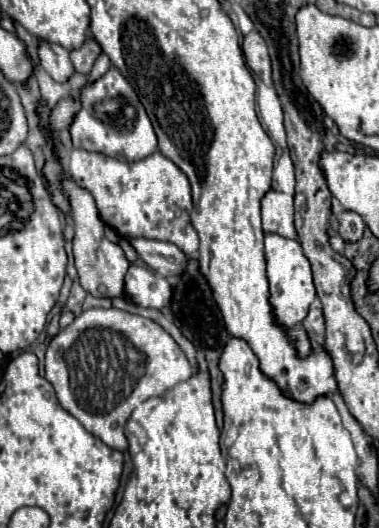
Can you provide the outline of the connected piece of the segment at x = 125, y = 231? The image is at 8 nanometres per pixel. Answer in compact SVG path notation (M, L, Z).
M72 150L64 170L70 180L92 194L100 218L120 236L166 240L180 250L198 250L198 234L190 222L190 182L184 172L160 152L138 162L128 162L88 150Z

